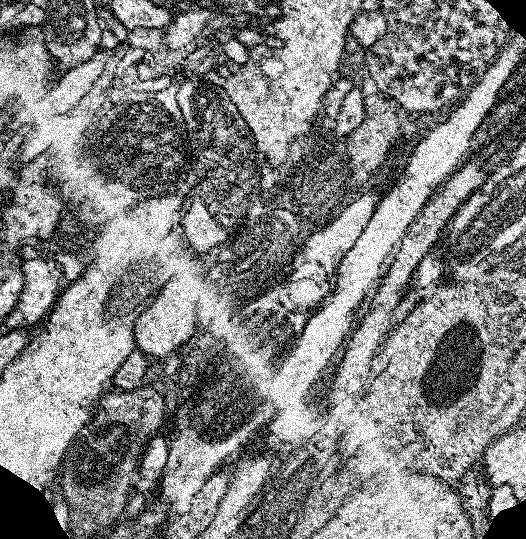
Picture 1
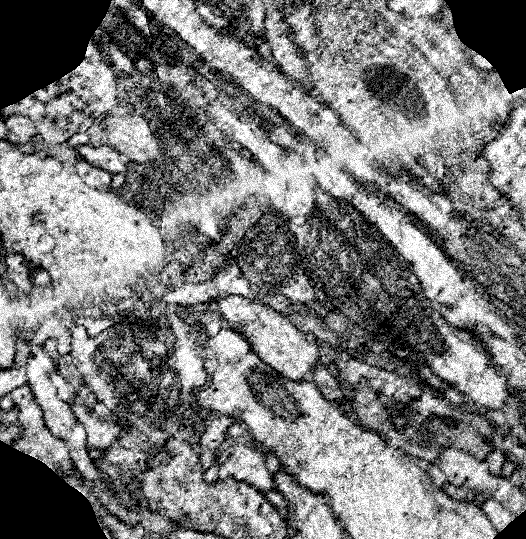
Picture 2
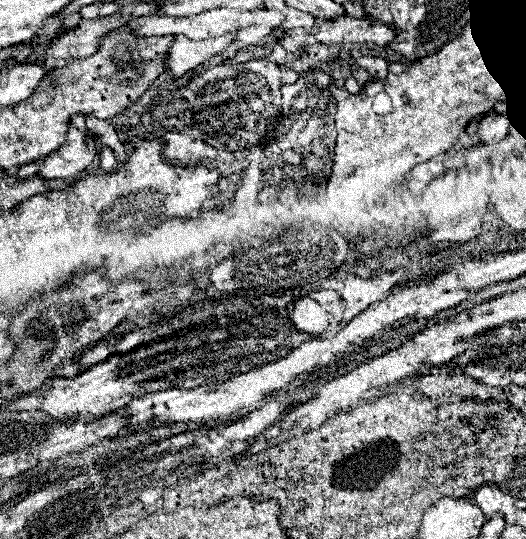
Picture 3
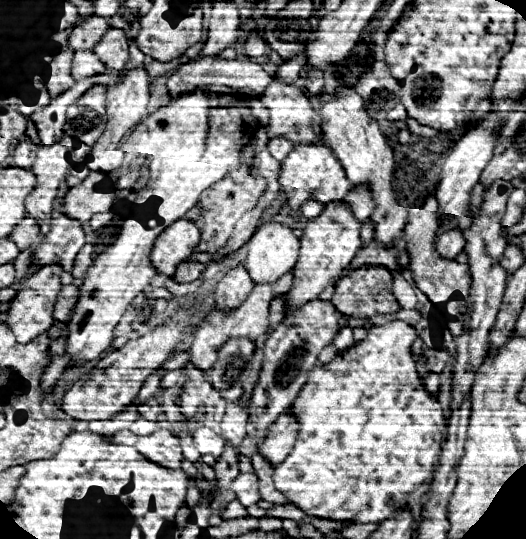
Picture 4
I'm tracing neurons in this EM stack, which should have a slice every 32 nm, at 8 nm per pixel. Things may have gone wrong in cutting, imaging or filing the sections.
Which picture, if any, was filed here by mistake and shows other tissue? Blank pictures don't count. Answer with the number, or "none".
4

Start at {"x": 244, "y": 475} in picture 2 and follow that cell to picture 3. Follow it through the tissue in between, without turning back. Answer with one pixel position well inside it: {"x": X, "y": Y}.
{"x": 79, "y": 151}

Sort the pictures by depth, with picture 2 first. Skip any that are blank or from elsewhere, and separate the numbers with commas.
2, 3, 1

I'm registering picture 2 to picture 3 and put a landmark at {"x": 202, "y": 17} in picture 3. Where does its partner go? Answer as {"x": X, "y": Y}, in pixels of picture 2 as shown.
{"x": 63, "y": 436}

